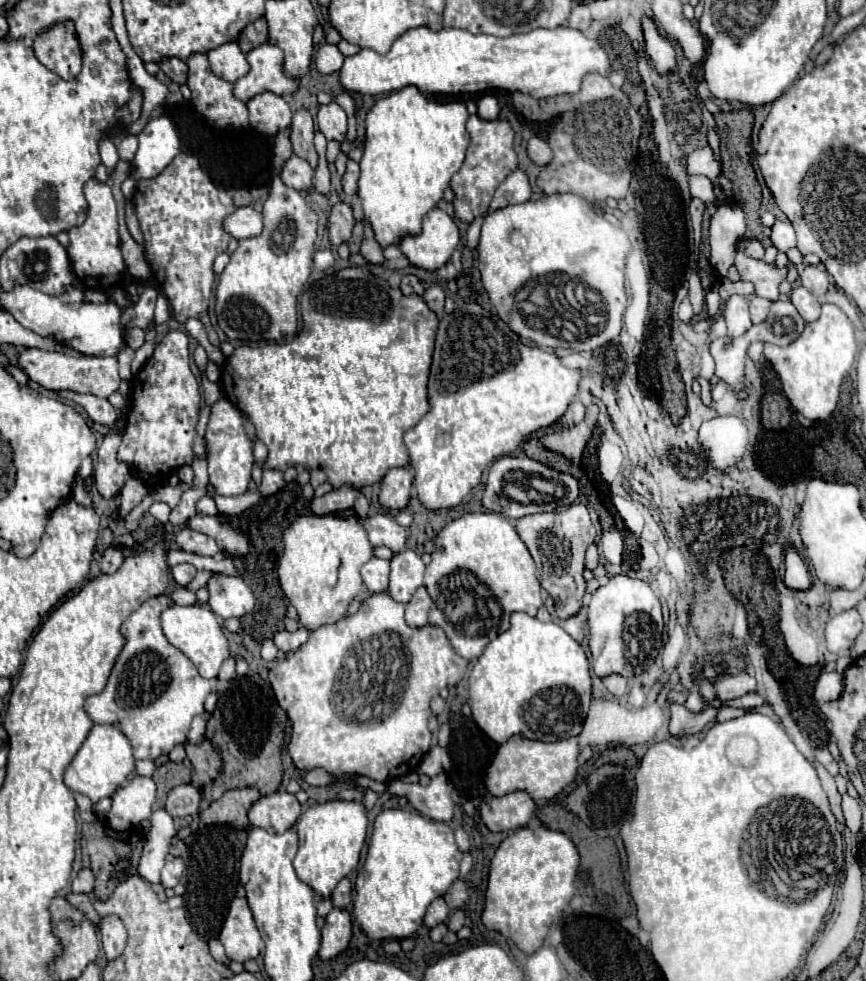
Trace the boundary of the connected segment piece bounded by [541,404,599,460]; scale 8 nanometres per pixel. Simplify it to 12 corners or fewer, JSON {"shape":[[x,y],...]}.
{"shape":[[587,406],[583,422],[545,434],[543,446],[579,460],[599,414]]}

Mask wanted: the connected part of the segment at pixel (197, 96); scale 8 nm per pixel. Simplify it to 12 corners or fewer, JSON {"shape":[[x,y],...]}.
{"shape":[[205,54],[187,60],[191,102],[213,128],[247,128],[247,104]]}

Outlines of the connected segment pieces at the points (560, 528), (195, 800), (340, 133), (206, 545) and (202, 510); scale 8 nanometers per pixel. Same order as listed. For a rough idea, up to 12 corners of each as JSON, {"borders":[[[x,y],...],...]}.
{"borders":[[[583,504],[517,522],[559,618],[579,612],[595,526]],[[193,784],[169,792],[165,810],[173,818],[195,814],[201,800]],[[337,102],[321,106],[317,126],[327,140],[343,142],[347,116]],[[181,528],[175,538],[185,552],[215,556],[219,546],[213,538]],[[205,496],[197,502],[197,514],[215,516],[215,500]]]}

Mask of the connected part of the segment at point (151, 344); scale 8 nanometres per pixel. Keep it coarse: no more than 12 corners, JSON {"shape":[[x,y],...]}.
{"shape":[[155,330],[147,332],[147,342],[135,352],[133,374],[155,350]]}

